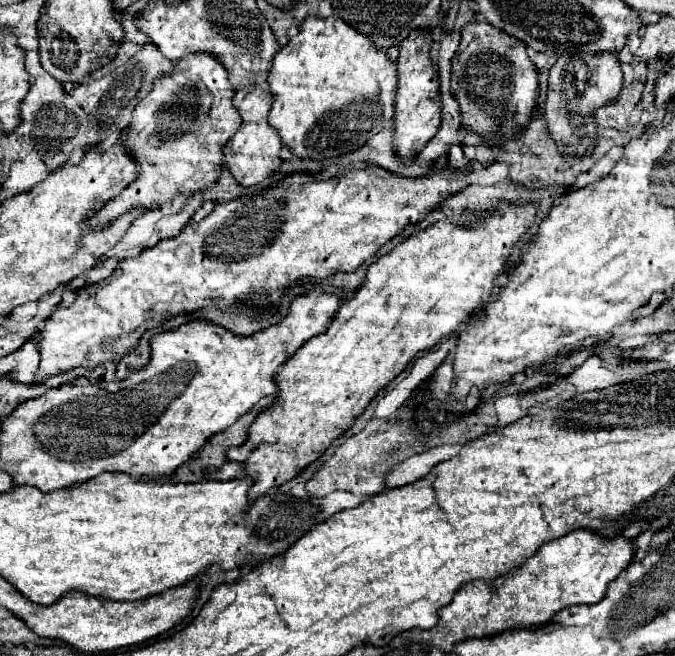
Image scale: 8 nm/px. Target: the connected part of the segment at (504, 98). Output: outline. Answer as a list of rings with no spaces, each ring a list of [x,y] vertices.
[[[472,21],[462,29],[460,49],[452,61],[452,91],[460,103],[462,125],[482,135],[488,145],[498,145],[530,121],[538,97],[538,73],[522,41],[506,37],[490,23]]]

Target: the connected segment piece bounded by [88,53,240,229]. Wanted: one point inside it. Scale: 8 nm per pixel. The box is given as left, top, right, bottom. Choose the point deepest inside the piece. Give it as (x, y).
(173, 161)

